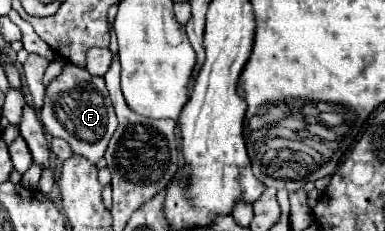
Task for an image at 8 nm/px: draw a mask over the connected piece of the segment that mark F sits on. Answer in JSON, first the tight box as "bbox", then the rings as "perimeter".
{"bbox":[39,63,117,163],"perimeter":[[[65,63],[65,71],[47,87],[45,105],[39,117],[45,131],[53,137],[65,139],[73,153],[87,157],[91,163],[97,163],[103,157],[107,143],[117,129],[117,117],[103,77],[93,77],[87,69],[73,63]]]}

